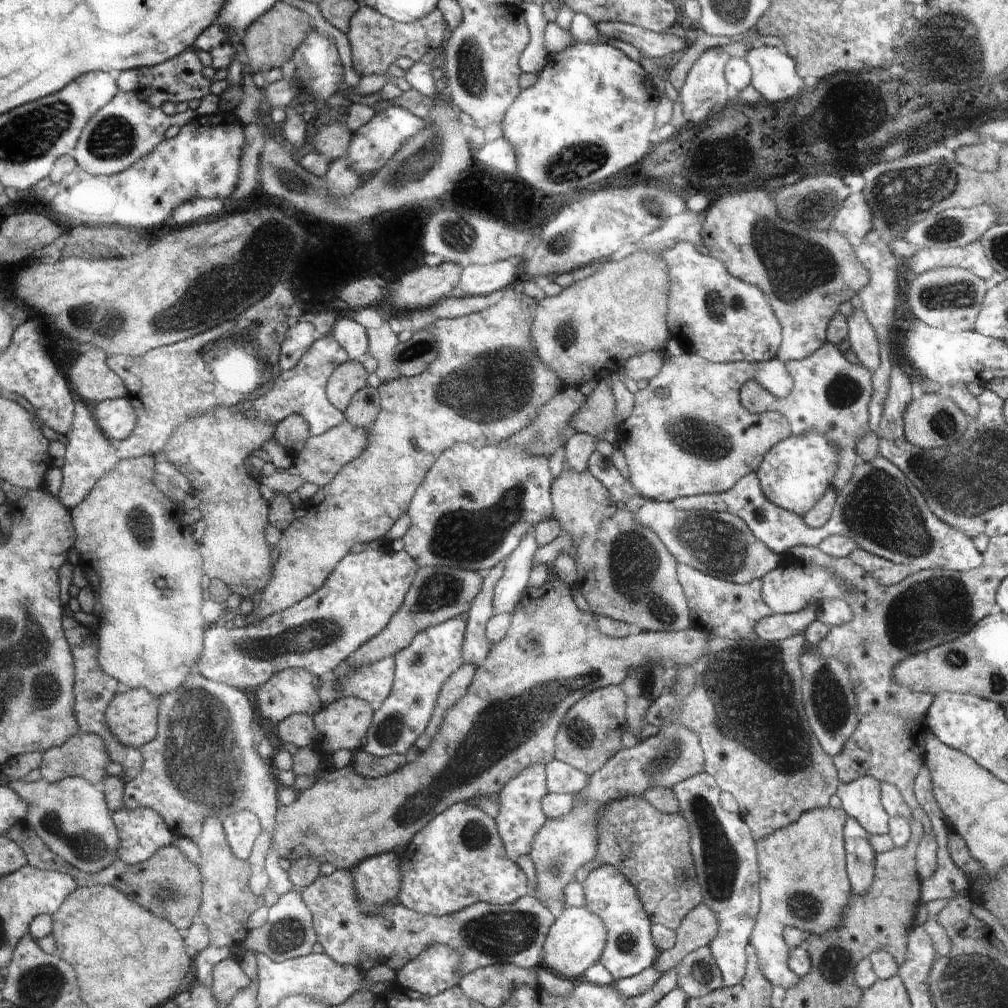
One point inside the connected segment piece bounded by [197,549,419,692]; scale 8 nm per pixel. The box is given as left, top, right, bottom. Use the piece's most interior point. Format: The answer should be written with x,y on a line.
318,634

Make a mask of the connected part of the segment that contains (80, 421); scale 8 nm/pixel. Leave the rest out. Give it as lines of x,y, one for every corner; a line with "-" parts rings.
78,398
75,430
71,434
65,435
68,444
65,445
65,465
62,468
63,481
58,497
62,500
62,504
70,510
80,506
94,491
98,482
101,482
108,472
112,472
122,460
119,458
116,446
99,429
92,412
84,401

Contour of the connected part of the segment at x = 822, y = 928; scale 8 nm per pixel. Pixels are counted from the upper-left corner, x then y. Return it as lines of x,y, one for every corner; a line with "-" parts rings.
841,808
806,812
802,820
774,832
764,842
758,841
757,864
762,868
761,911
749,943
754,948
762,974
774,987
793,988
800,980
789,968
790,949
785,942
784,929
792,926
807,934
810,931
824,934
841,925
844,917
838,912
842,906
846,908
850,904
842,844
842,826
846,818

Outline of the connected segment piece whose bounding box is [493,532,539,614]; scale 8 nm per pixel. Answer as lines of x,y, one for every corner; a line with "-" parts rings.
528,532
521,544
506,558
504,574
497,581
494,596
494,613
513,613
520,605
521,597
529,586
529,575
534,566
534,554
538,549
532,532

